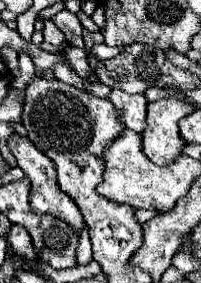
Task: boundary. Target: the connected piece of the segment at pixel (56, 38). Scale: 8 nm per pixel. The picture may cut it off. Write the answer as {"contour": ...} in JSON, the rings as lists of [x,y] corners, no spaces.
{"contour":[[[51,20],[44,21],[43,29],[44,41],[52,45],[60,45],[63,43],[63,33],[54,25]]]}

